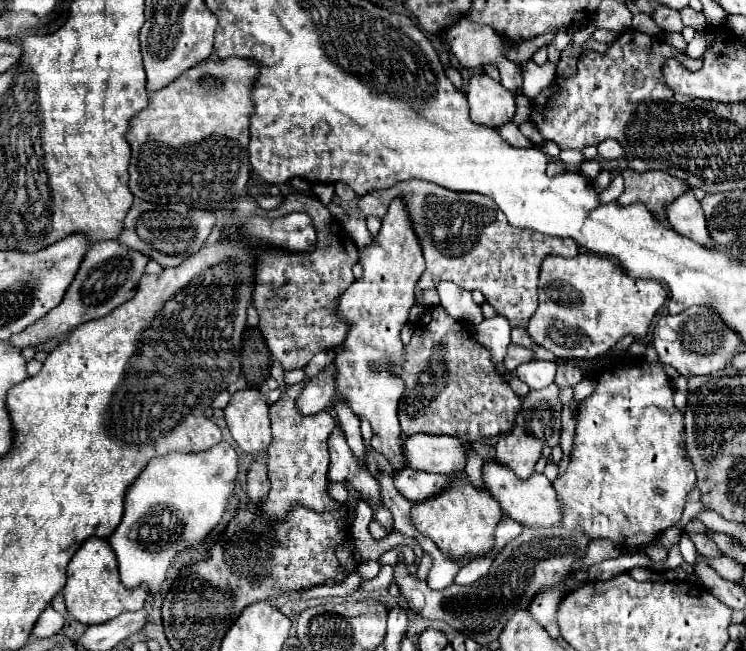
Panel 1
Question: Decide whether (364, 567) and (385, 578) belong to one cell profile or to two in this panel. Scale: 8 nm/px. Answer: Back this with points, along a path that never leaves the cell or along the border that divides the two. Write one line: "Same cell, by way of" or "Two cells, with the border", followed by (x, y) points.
Two cells, with the border (365, 581), (373, 580), (373, 578), (376, 578), (379, 575), (382, 566)

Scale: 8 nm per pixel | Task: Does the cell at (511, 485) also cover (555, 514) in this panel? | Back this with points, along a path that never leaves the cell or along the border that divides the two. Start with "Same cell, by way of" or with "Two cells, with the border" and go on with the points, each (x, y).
Same cell, by way of (519, 492)

